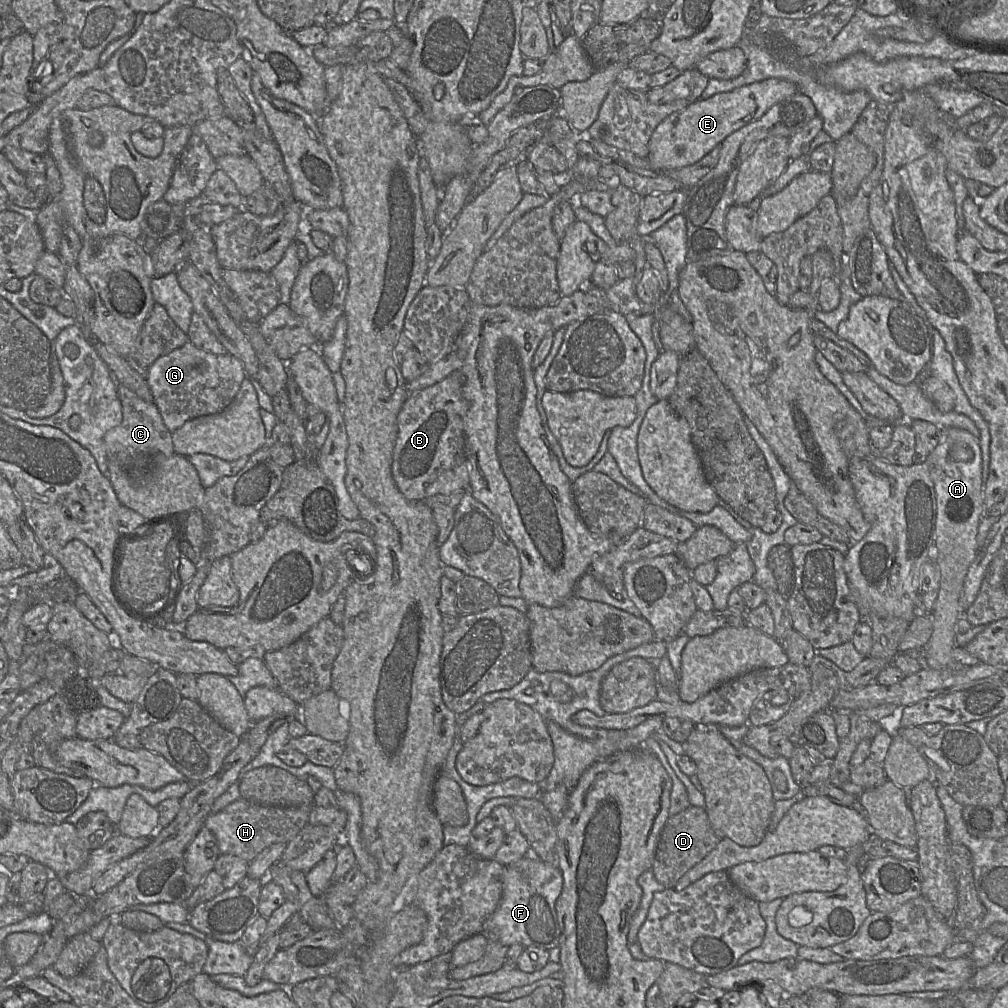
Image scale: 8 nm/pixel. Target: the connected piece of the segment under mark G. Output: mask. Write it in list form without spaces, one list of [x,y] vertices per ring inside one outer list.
[[[189,340],[183,346],[160,356],[144,373],[153,395],[153,403],[157,406],[163,422],[170,432],[174,432],[188,420],[223,411],[235,398],[242,381],[248,377],[242,362],[235,356],[229,353],[212,354],[196,347]]]

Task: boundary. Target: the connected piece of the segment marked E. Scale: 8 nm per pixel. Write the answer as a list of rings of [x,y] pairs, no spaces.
[[[768,78],[705,100],[691,101],[684,109],[669,115],[654,130],[648,144],[650,169],[663,173],[698,162],[731,133],[760,119],[773,105],[798,92],[797,86],[788,80]]]

